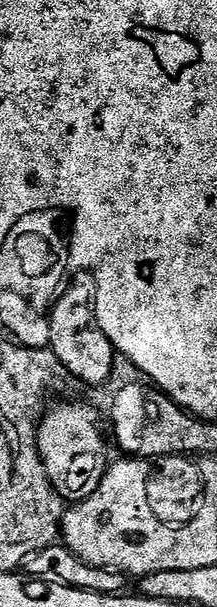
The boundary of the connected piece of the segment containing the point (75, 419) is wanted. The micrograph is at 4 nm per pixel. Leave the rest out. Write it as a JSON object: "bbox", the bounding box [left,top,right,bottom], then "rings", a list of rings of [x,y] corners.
{"bbox":[36,401,108,503],"rings":[[[66,401],[49,409],[50,406],[41,414],[36,425],[38,455],[55,494],[59,498],[67,497],[67,502],[77,503],[98,490],[108,468],[106,441],[98,426],[98,413],[92,406],[81,405],[78,401]]]}

